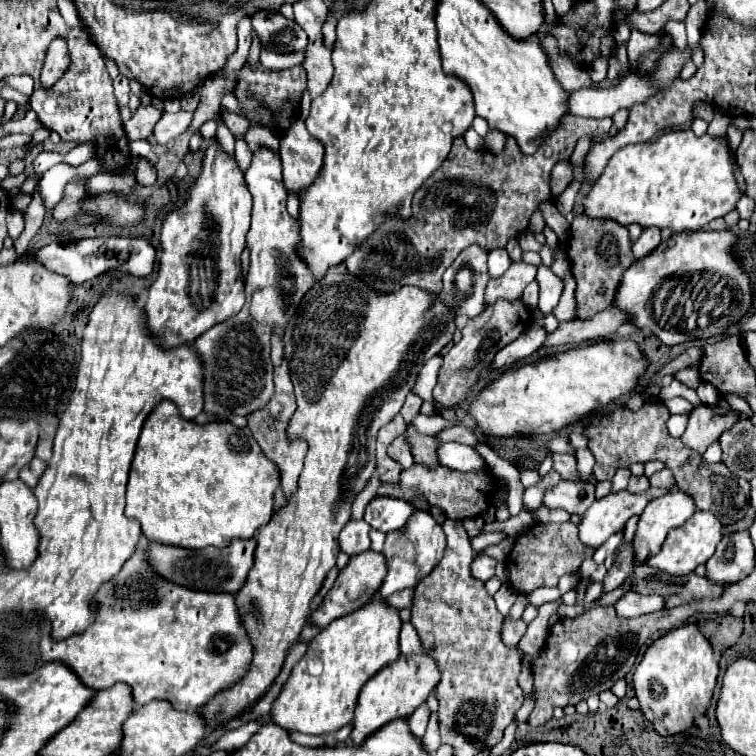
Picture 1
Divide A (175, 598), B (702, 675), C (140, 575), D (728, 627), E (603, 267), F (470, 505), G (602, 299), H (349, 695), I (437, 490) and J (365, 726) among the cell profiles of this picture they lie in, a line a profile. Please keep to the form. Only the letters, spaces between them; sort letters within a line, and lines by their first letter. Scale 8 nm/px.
A C
B
D
E G
F I
H
J

